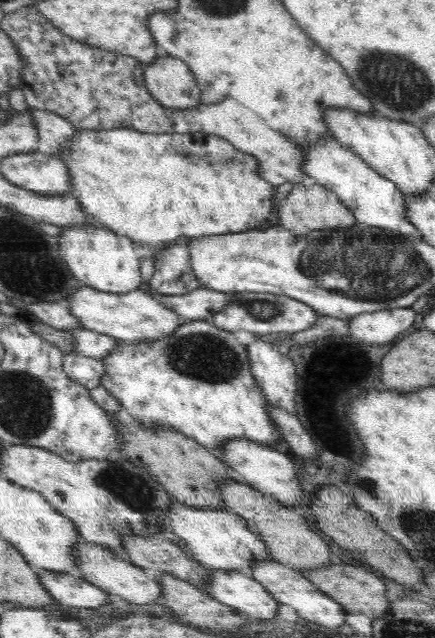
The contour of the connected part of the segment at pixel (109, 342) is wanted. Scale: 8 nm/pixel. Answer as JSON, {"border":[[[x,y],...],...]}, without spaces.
{"border":[[[85,328],[69,329],[74,337],[74,351],[90,358],[103,360],[109,353],[117,349],[117,345],[122,343],[121,340],[114,337]]]}

